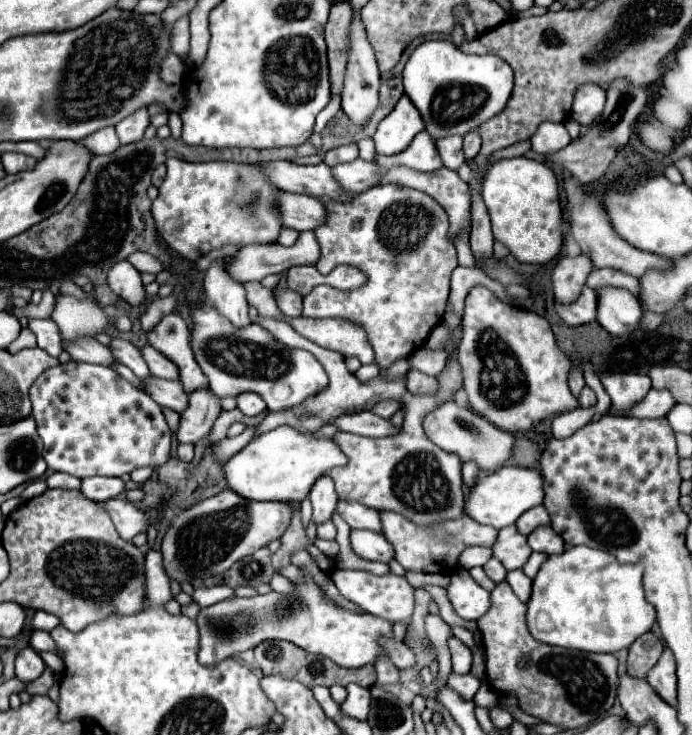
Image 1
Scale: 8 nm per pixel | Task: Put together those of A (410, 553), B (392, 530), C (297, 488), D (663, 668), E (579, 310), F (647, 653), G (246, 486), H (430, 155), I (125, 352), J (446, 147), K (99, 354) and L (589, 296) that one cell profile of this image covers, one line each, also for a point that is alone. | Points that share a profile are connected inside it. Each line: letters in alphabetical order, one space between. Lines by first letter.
A B
C G
D
E L
F
H
I
J
K

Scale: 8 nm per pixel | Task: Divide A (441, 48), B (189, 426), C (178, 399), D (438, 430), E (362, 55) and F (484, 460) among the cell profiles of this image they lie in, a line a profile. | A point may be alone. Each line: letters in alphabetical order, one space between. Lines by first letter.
A
B
C
D F
E

